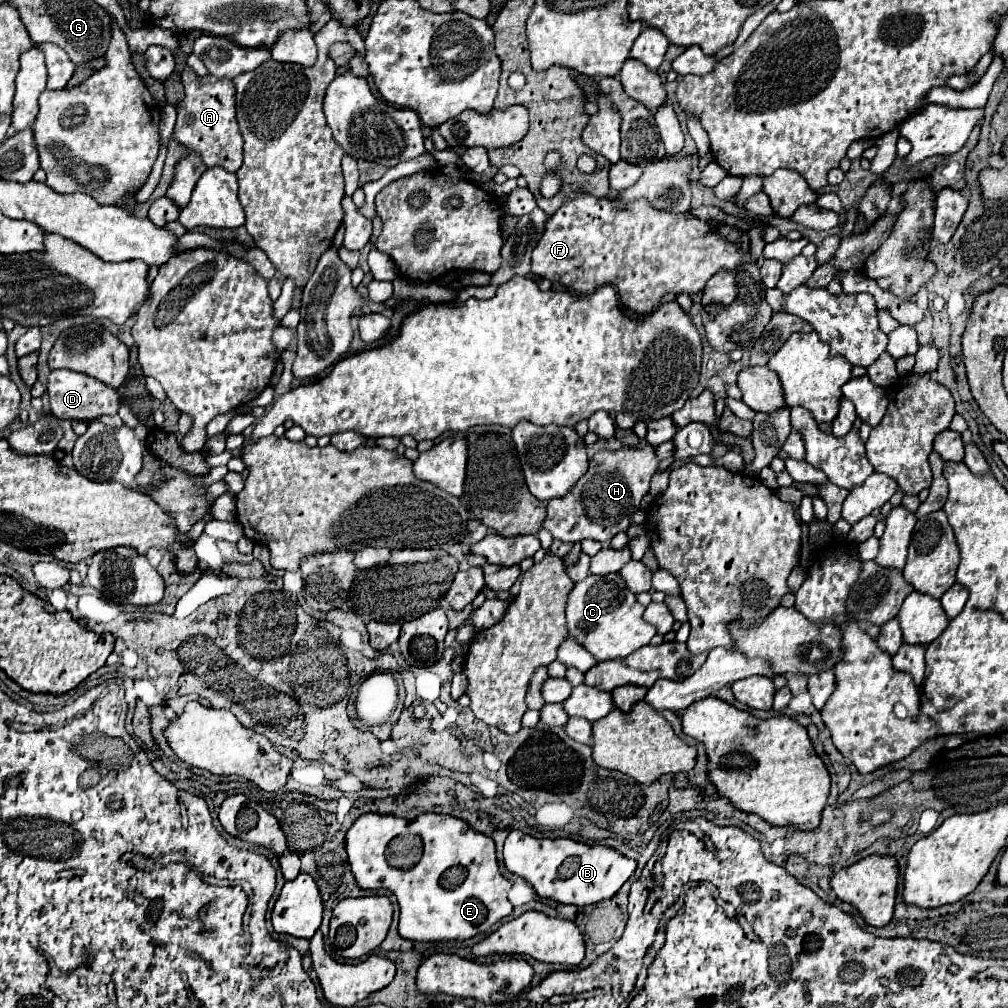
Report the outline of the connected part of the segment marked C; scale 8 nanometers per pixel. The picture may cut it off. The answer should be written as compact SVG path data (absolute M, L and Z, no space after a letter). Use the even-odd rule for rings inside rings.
M590 574L582 582L574 584L572 592L568 594L566 604L566 626L568 634L584 646L598 662L626 658L634 654L638 648L650 644L656 628L642 620L644 606L636 600L636 596L628 590L624 578L616 574L596 576Z

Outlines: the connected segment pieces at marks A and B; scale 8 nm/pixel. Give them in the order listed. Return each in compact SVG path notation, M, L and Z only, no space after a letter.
M184 68L182 82L186 96L178 106L176 140L190 152L198 152L206 166L222 166L228 172L236 172L242 166L242 136L234 110L234 82L230 78L222 78L200 86L198 76L190 68Z
M510 832L504 844L504 866L532 884L538 896L552 898L562 904L588 906L612 898L622 884L634 874L636 860L622 856L608 846L588 846L570 838L534 838L524 832Z

